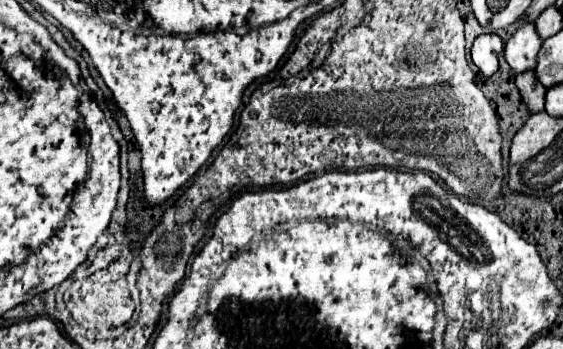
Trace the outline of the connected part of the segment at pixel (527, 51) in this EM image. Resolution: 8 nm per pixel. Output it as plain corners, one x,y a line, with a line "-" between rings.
525,22
521,28
515,30
515,34
503,46
503,54
505,54
507,64
517,74
521,74
529,68
535,68
541,42
543,40
539,40
539,34
535,30
535,22

